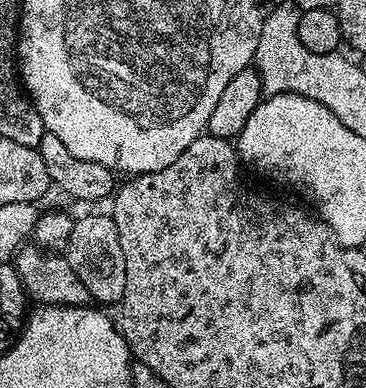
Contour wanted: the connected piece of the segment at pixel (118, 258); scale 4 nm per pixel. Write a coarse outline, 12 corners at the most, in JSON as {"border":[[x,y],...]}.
{"border":[[111,215],[73,219],[66,255],[97,305],[126,290]]}

